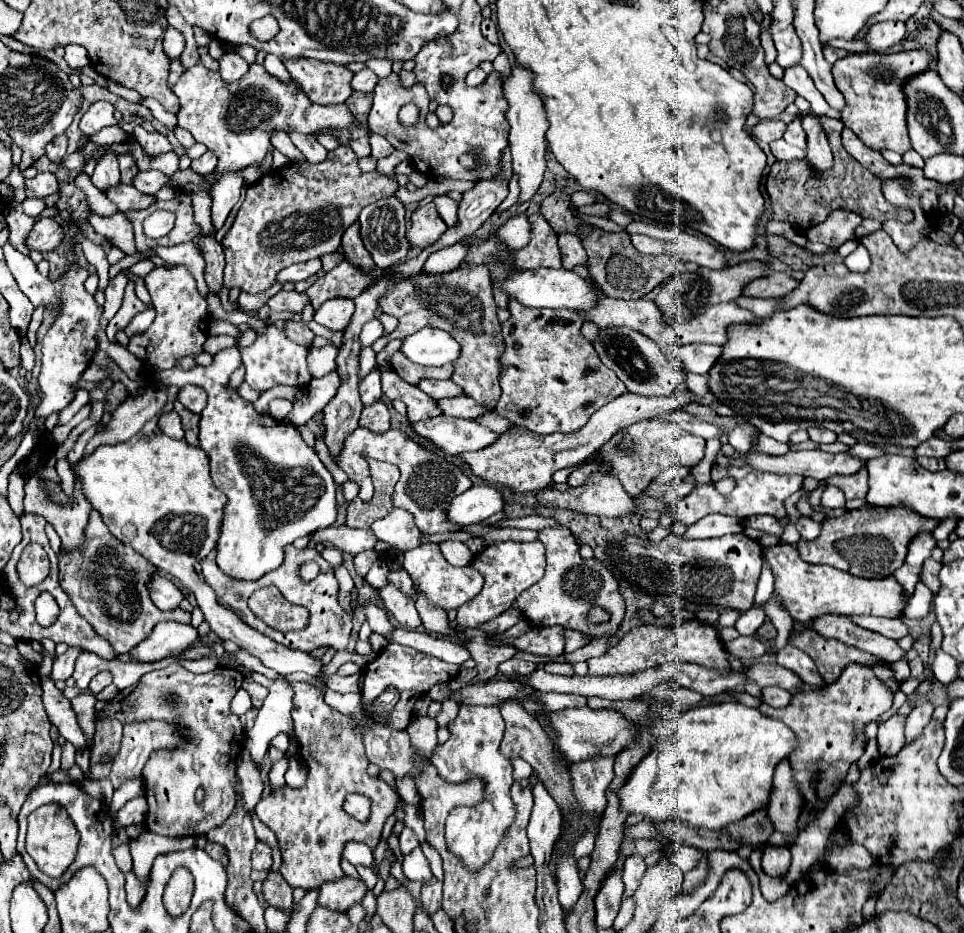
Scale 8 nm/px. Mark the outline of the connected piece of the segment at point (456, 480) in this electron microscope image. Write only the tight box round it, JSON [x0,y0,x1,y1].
[336,428,472,534]

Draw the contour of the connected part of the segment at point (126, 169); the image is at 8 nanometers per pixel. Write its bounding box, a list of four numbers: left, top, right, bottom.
[118,156,138,184]

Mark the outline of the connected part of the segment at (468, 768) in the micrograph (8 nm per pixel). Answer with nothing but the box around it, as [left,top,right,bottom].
[430,704,516,872]

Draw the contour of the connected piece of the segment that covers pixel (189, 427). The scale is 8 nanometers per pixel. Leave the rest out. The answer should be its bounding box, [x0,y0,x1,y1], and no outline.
[174,400,200,446]

